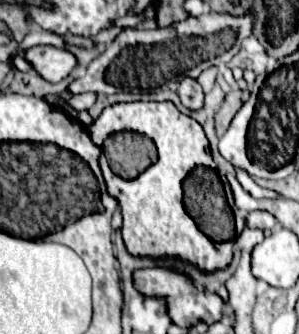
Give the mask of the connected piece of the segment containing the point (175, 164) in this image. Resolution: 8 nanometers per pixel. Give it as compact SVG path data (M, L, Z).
M121 102L107 106L101 112L101 116L89 127L89 135L97 146L103 146L103 140L109 134L125 130L149 136L159 152L157 162L133 180L123 180L113 174L104 153L99 157L107 190L121 206L121 232L127 250L133 256L179 256L207 272L225 268L233 258L233 242L213 242L207 238L183 208L183 178L195 166L217 168L201 124L191 116L181 114L173 102Z

